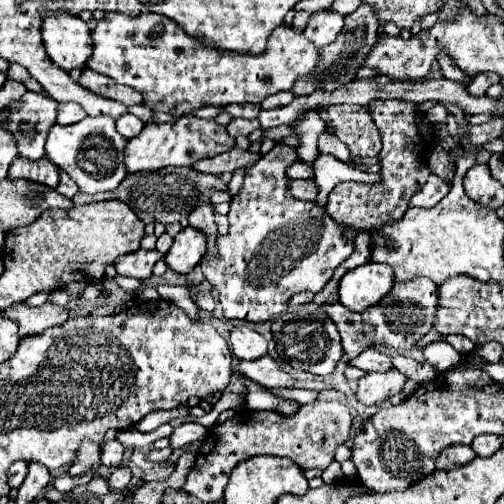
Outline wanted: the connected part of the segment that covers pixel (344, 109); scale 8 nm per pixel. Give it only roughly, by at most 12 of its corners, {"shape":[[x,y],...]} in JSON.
{"shape":[[367,106],[319,110],[351,156],[377,156],[381,134]]}

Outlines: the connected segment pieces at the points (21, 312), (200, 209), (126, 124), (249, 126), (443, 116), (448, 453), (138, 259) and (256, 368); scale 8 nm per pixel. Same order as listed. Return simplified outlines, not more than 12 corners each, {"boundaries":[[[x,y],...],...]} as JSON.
{"boundaries":[[[19,306],[7,312],[19,336],[41,334],[69,318],[63,306]],[[209,204],[195,206],[189,214],[189,226],[207,236],[209,256],[217,228],[213,208]],[[133,114],[117,120],[117,130],[125,138],[141,132],[143,122]],[[235,118],[227,132],[249,136],[260,127],[258,119]],[[443,104],[427,112],[431,124],[445,122],[449,112]],[[447,446],[435,458],[437,470],[467,464],[475,452],[471,446]],[[157,250],[123,254],[115,262],[119,276],[147,278],[161,258]],[[271,356],[237,360],[237,370],[265,388],[293,388],[295,378]]]}

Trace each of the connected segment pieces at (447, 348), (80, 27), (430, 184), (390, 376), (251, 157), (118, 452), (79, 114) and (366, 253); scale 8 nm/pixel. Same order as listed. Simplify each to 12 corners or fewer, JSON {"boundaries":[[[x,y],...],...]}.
{"boundaries":[[[445,340],[423,348],[425,360],[437,370],[461,362],[459,352]],[[73,14],[43,20],[43,46],[63,70],[85,68],[91,30]],[[431,174],[409,206],[433,208],[449,192],[449,184]],[[397,368],[357,380],[367,406],[399,394],[405,376]],[[229,150],[215,158],[195,162],[203,174],[235,172],[251,166],[261,154]],[[119,440],[101,446],[101,462],[119,466],[123,450]],[[59,104],[57,122],[67,126],[87,114],[79,104]],[[365,230],[357,234],[353,254],[335,270],[339,280],[345,272],[369,262],[371,240]]]}

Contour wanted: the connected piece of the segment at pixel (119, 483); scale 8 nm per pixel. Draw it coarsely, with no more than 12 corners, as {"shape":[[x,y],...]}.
{"shape":[[127,466],[115,468],[109,476],[109,486],[125,490],[131,480]]}

